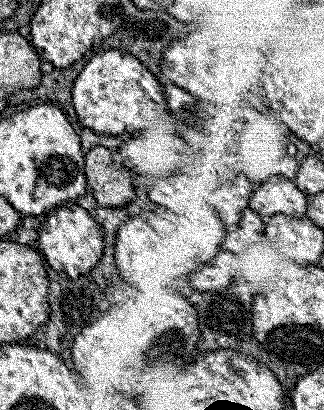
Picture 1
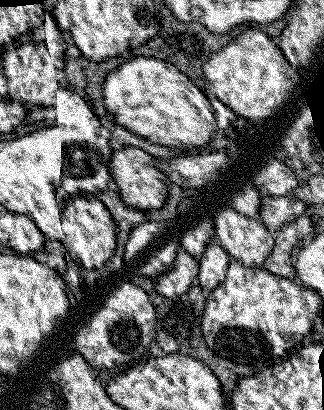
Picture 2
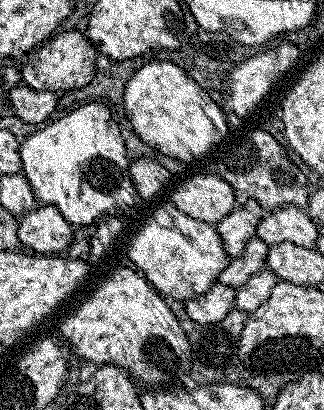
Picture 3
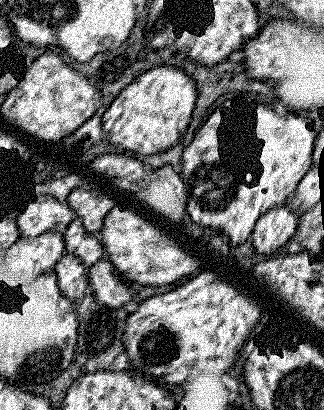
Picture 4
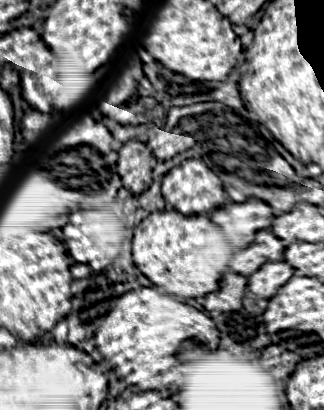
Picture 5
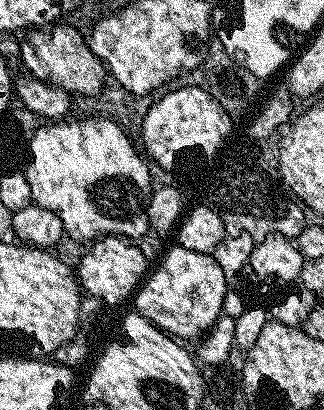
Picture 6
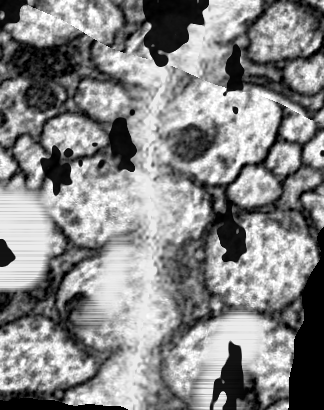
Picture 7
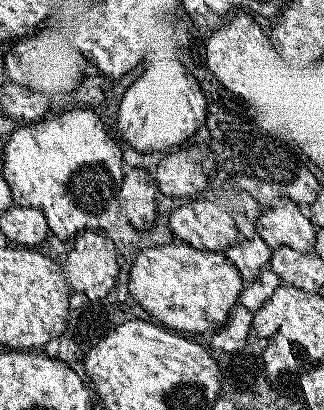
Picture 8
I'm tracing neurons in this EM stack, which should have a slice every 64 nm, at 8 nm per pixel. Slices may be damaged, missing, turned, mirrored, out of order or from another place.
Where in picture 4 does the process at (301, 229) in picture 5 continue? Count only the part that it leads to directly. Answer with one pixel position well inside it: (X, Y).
(41, 213)

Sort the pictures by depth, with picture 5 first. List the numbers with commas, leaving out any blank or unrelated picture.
5, 8, 6, 4, 2, 1, 3, 7

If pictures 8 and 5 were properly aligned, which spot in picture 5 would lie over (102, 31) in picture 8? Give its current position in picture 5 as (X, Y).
(69, 26)

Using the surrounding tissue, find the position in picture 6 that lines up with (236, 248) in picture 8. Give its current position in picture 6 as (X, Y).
(220, 248)

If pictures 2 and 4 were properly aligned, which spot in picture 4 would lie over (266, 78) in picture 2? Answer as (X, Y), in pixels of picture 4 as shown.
(37, 102)

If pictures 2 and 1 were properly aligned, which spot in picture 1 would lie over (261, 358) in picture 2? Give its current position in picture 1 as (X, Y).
(314, 354)

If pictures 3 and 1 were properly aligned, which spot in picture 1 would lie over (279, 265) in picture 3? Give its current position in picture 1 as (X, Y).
(277, 240)

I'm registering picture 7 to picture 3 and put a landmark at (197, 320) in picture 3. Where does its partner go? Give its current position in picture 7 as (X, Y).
(56, 256)

